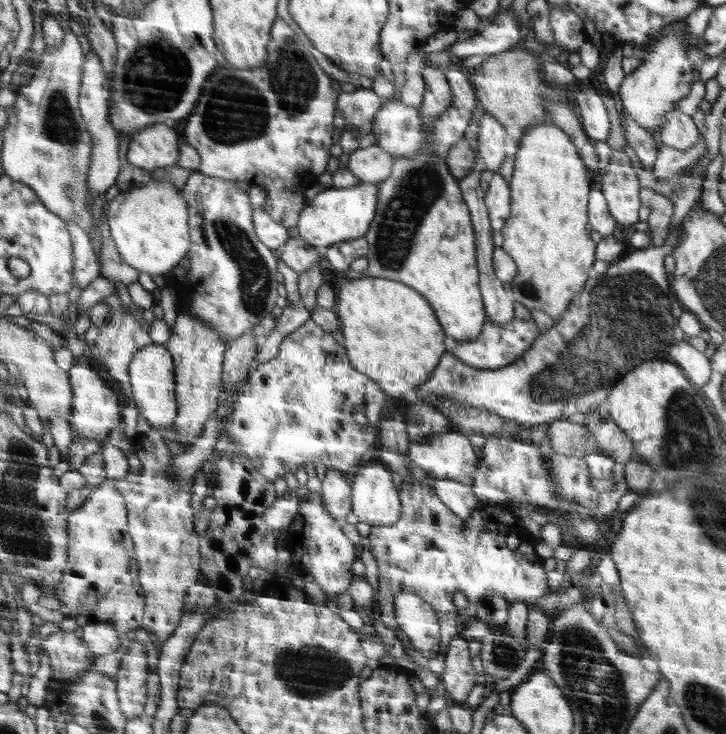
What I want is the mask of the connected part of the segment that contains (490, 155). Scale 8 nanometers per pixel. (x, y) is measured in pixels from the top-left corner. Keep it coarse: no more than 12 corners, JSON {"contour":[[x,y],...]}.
{"contour":[[483,111],[476,144],[486,168],[498,172],[506,158],[504,126]]}

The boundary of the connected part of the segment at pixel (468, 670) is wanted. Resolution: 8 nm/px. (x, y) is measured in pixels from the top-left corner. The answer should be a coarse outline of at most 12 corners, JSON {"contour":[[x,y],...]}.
{"contour":[[463,637],[448,646],[439,675],[451,704],[474,687],[472,654]]}

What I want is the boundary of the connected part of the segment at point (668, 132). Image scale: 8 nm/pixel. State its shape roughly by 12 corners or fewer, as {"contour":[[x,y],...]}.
{"contour":[[690,115],[663,116],[662,144],[686,150],[698,141]]}

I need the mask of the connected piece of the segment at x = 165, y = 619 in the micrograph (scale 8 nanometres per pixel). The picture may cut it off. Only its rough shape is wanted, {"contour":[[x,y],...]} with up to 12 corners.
{"contour":[[160,430],[137,433],[126,497],[145,625],[162,644],[203,565],[190,488]]}

